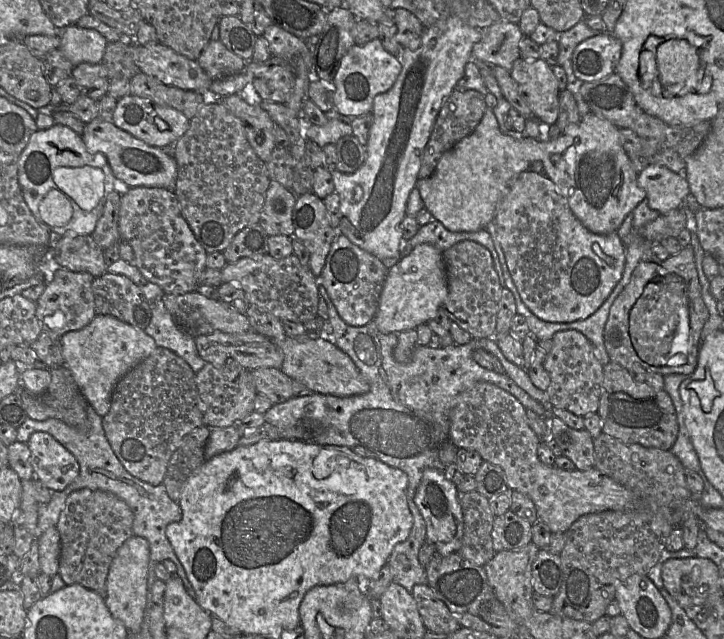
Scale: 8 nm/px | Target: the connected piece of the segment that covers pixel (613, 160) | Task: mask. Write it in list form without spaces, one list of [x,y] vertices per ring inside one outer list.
[[[486,107],[484,115],[476,129],[470,135],[464,137],[462,140],[456,143],[453,148],[446,151],[439,159],[432,175],[424,179],[419,179],[416,187],[420,191],[420,195],[424,203],[424,208],[426,208],[432,214],[435,220],[441,222],[446,229],[452,232],[474,232],[485,229],[487,224],[493,220],[500,202],[509,192],[515,180],[522,172],[529,170],[530,165],[535,161],[542,162],[545,174],[554,182],[559,193],[567,201],[573,214],[589,231],[595,234],[606,235],[616,232],[623,223],[625,217],[629,213],[633,212],[635,207],[647,197],[646,191],[637,185],[638,173],[633,168],[630,159],[628,158],[620,143],[619,128],[612,124],[610,121],[592,112],[589,112],[586,115],[583,115],[578,123],[569,125],[565,129],[565,131],[555,139],[549,139],[547,141],[538,141],[530,137],[515,139],[511,136],[503,134],[500,131],[494,112],[488,107]]]

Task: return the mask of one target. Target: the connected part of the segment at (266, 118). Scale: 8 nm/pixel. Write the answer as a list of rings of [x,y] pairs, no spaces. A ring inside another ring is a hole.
[[[208,92],[202,95],[205,104],[221,103],[241,121],[250,146],[256,155],[266,163],[276,148],[276,124],[269,114],[258,105],[249,105],[238,94],[219,96]],[[217,98],[220,98],[219,102],[215,102]]]

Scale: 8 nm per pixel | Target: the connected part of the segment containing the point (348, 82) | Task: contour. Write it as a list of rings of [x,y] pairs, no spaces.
[[[379,38],[362,45],[353,45],[343,56],[335,76],[333,106],[348,117],[371,113],[374,98],[389,91],[397,80],[402,64],[396,56],[385,50]]]

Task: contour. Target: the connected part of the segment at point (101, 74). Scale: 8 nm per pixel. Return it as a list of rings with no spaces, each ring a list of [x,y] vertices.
[[[80,63],[73,67],[71,77],[82,96],[98,101],[108,93],[109,78],[101,63]]]

